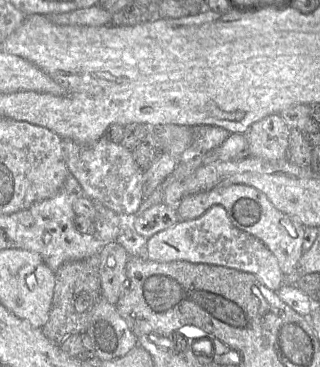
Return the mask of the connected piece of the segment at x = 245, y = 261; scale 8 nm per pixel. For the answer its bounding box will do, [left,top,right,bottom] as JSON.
[147,205,284,292]

